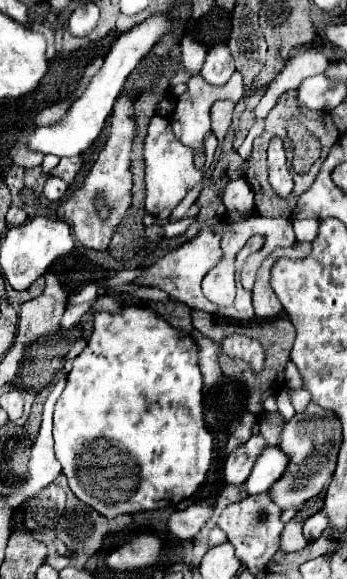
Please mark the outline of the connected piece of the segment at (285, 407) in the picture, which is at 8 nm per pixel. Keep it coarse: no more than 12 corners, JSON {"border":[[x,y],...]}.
{"border":[[280,392],[276,396],[278,412],[286,420],[294,416],[294,406],[288,394]]}

